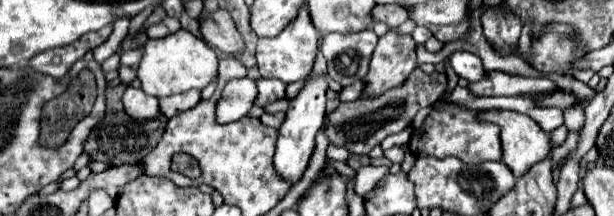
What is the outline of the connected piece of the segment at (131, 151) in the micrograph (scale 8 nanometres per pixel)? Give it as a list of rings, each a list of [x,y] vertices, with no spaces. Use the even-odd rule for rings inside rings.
[[[119,84],[115,88],[107,88],[105,118],[91,130],[91,134],[85,142],[85,152],[89,152],[91,160],[101,160],[101,162],[107,162],[109,166],[141,162],[141,158],[145,158],[145,154],[149,154],[149,150],[153,150],[163,136],[163,128],[151,130],[151,128],[145,126],[143,120],[135,120],[125,112],[123,102],[121,102],[123,90],[125,90],[123,84]]]

